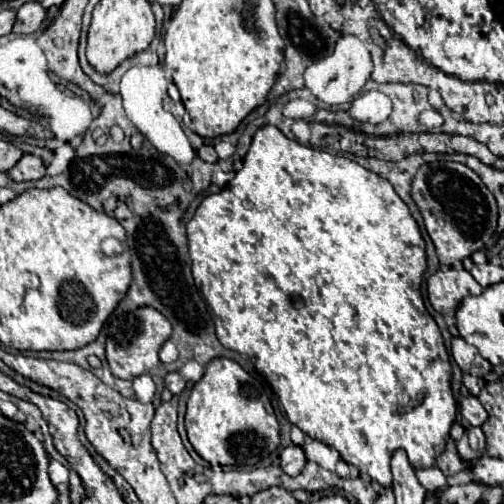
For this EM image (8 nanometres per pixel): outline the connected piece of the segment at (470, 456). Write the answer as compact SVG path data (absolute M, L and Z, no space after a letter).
M469 427L469 431L463 435L463 439L455 441L459 457L467 463L473 465L475 459L479 459L485 451L485 435L481 427Z

